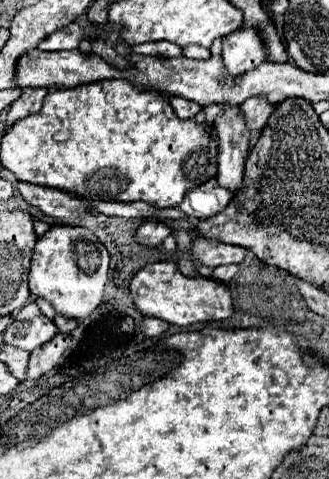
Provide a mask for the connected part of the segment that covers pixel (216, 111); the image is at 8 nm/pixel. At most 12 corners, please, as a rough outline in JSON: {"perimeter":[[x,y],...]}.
{"perimeter":[[207,104],[195,116],[197,122],[213,126],[223,112],[221,104]]}

